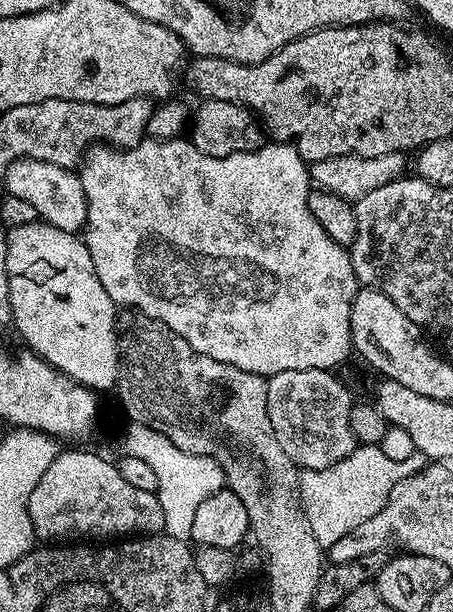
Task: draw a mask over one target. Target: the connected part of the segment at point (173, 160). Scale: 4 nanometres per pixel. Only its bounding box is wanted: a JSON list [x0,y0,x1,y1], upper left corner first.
[79,138,359,378]

